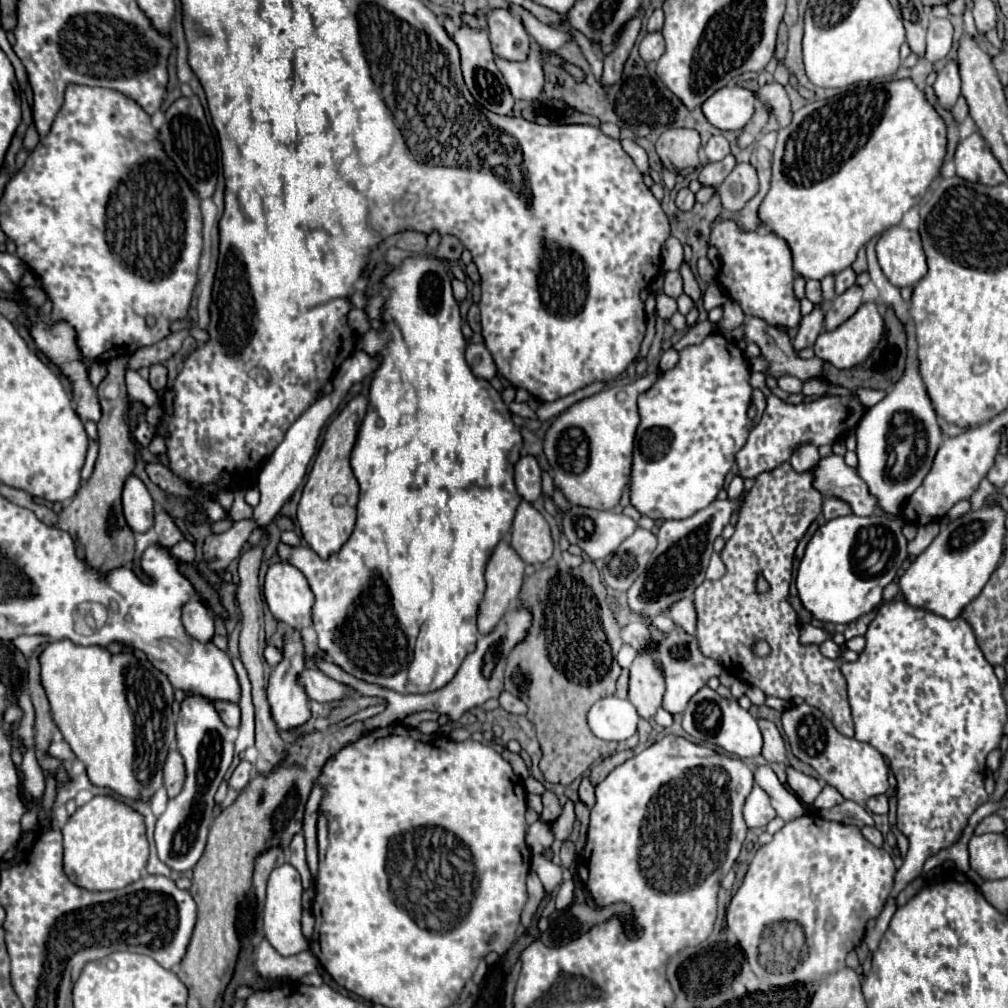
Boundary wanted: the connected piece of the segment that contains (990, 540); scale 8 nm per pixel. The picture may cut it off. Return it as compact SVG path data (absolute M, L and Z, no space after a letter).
M999 505L969 511L961 519L947 523L933 539L933 543L911 563L911 567L899 579L905 601L945 619L959 617L965 605L981 593L991 573L997 569L1003 553L1003 537L1005 511Z

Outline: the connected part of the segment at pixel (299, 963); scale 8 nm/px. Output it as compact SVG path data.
M263 939L255 949L255 967L263 979L301 979L317 969L317 959L311 951L283 957L267 939Z

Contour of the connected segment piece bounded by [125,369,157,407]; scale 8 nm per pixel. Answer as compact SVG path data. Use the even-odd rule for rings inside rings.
M133 369L125 371L125 379L127 379L127 389L131 399L145 403L147 407L153 407L157 403L157 393L149 387L149 383Z

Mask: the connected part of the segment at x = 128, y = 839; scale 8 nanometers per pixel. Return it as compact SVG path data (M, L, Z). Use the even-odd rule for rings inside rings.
M107 795L93 797L87 805L79 807L69 817L67 825L63 827L63 839L65 839L65 873L73 883L89 891L113 891L127 887L129 883L141 877L141 871L145 869L149 859L149 843L145 837L143 815L133 807L125 805L123 801L117 801Z

